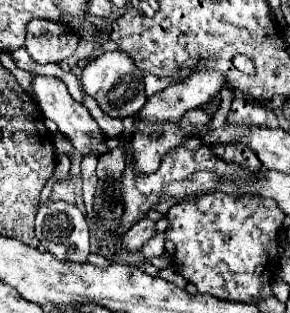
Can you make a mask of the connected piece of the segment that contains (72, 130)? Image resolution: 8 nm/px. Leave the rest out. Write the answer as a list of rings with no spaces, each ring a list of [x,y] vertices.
[[[35,76],[35,80],[33,80],[33,92],[37,96],[37,102],[41,106],[43,116],[49,118],[49,120],[53,120],[57,124],[59,132],[65,134],[83,156],[87,156],[87,154],[103,156],[103,154],[109,152],[109,148],[105,144],[107,134],[97,126],[97,122],[93,120],[93,116],[89,114],[89,110],[81,102],[77,102],[77,100],[71,98],[71,94],[67,92],[65,82],[61,82],[55,76]]]

